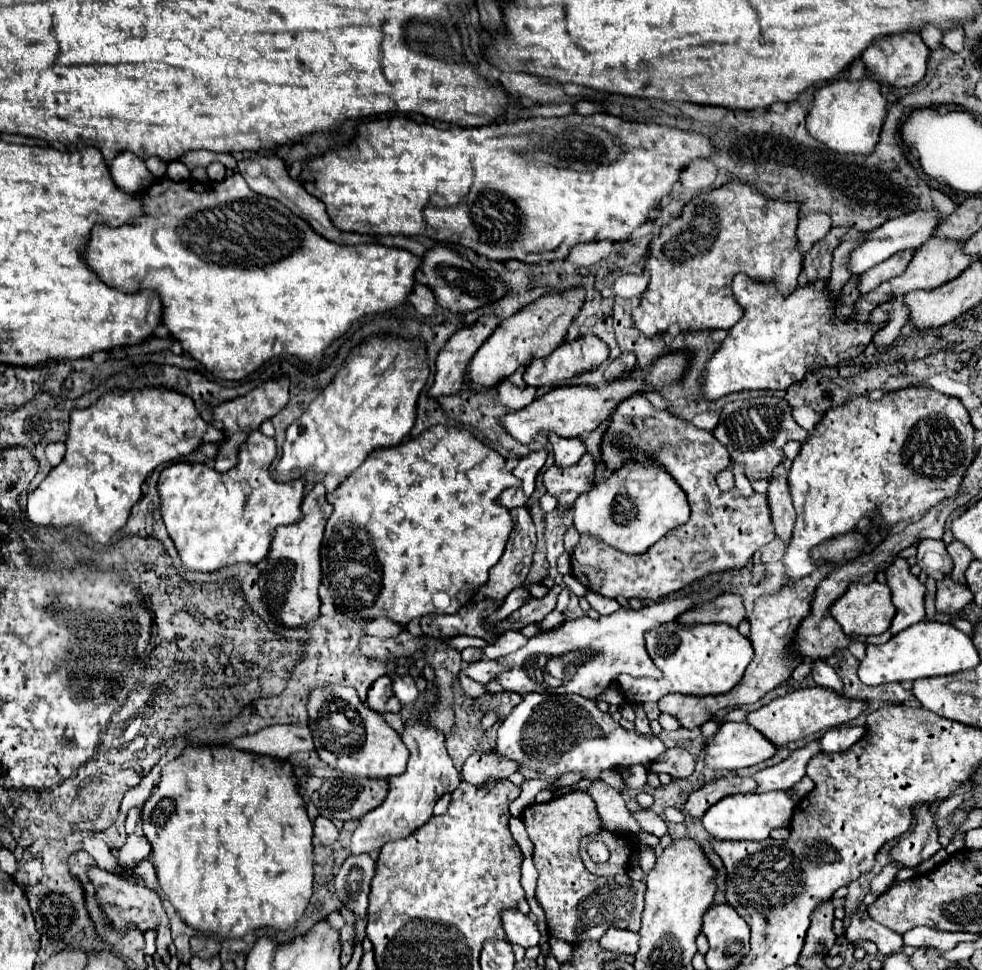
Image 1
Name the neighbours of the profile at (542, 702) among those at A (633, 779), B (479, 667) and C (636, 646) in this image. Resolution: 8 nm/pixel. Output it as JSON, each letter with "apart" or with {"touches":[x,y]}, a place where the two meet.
{"A":{"touches":[638,765]},"B":"apart","C":{"touches":[562,693]}}

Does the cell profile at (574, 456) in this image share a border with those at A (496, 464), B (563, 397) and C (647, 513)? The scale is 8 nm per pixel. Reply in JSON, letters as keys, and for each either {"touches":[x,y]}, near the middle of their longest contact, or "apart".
{"A":"apart","B":{"touches":[564,437]},"C":"apart"}

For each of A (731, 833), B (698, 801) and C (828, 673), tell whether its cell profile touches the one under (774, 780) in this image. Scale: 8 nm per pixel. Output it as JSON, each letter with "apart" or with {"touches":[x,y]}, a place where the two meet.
{"A":{"touches":[770,790]},"B":{"touches":[754,783]},"C":"apart"}

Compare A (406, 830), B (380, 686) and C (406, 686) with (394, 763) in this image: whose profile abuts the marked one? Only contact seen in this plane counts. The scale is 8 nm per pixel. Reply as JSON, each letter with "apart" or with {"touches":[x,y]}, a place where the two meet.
{"A":{"touches":[407,759]},"B":{"touches":[372,708]},"C":"apart"}

